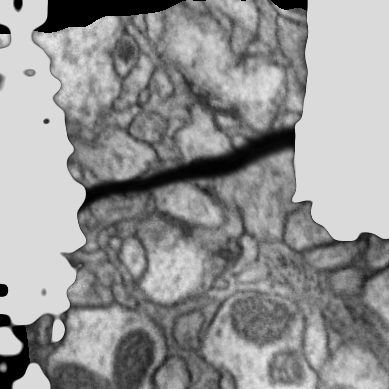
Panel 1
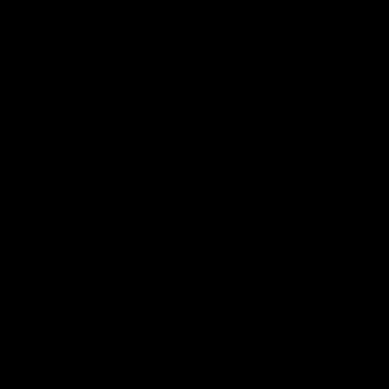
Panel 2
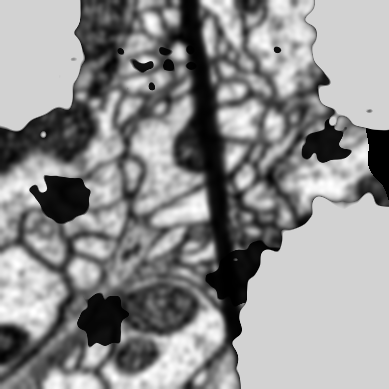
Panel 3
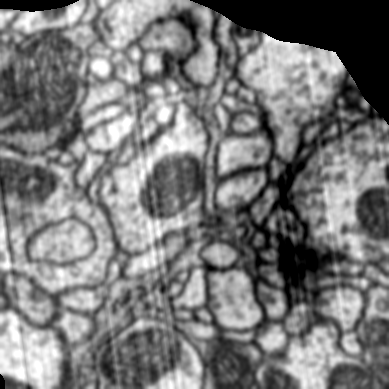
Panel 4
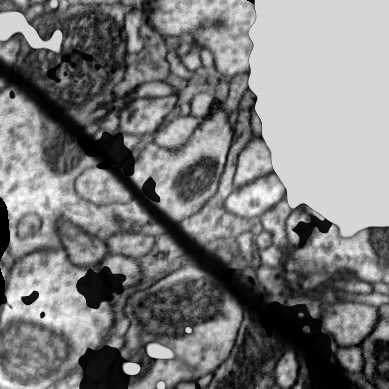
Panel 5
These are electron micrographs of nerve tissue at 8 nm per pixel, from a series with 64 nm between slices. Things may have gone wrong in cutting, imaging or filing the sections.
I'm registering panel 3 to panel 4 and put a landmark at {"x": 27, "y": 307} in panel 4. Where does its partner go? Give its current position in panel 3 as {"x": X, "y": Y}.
{"x": 51, "y": 249}

